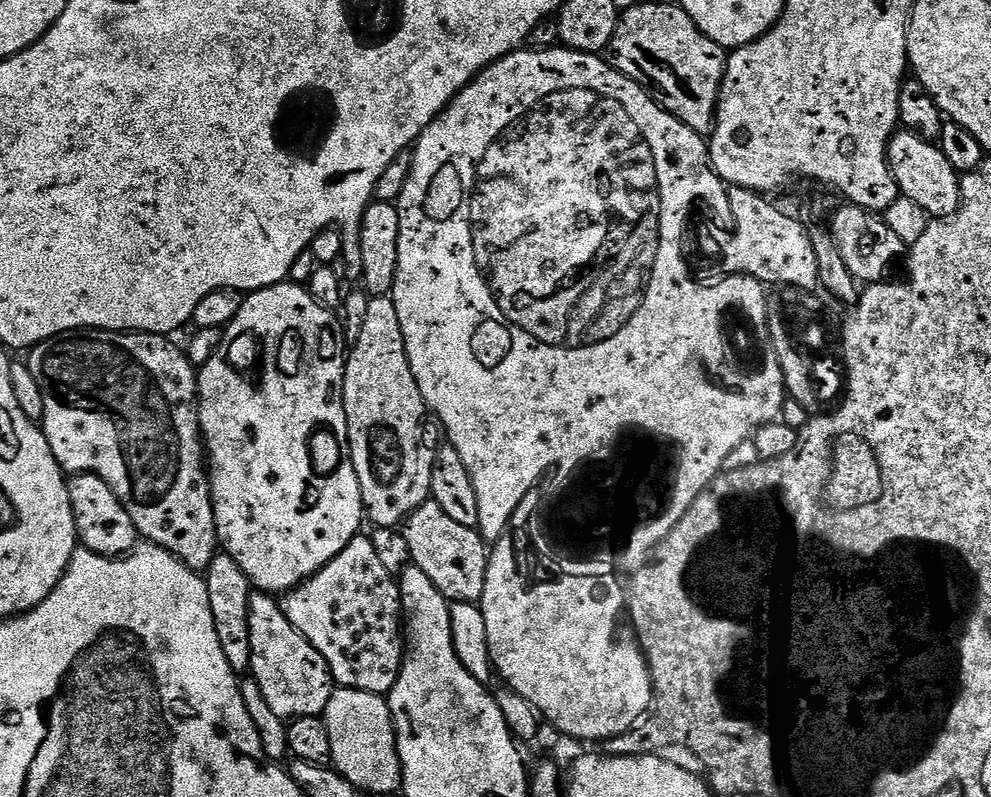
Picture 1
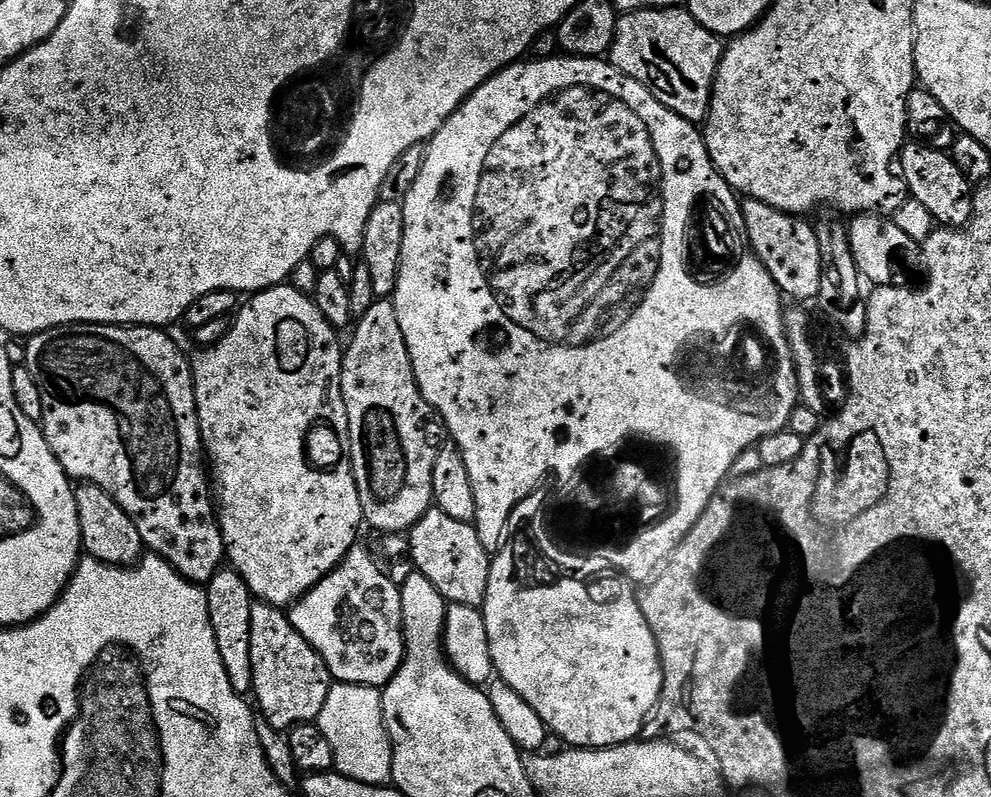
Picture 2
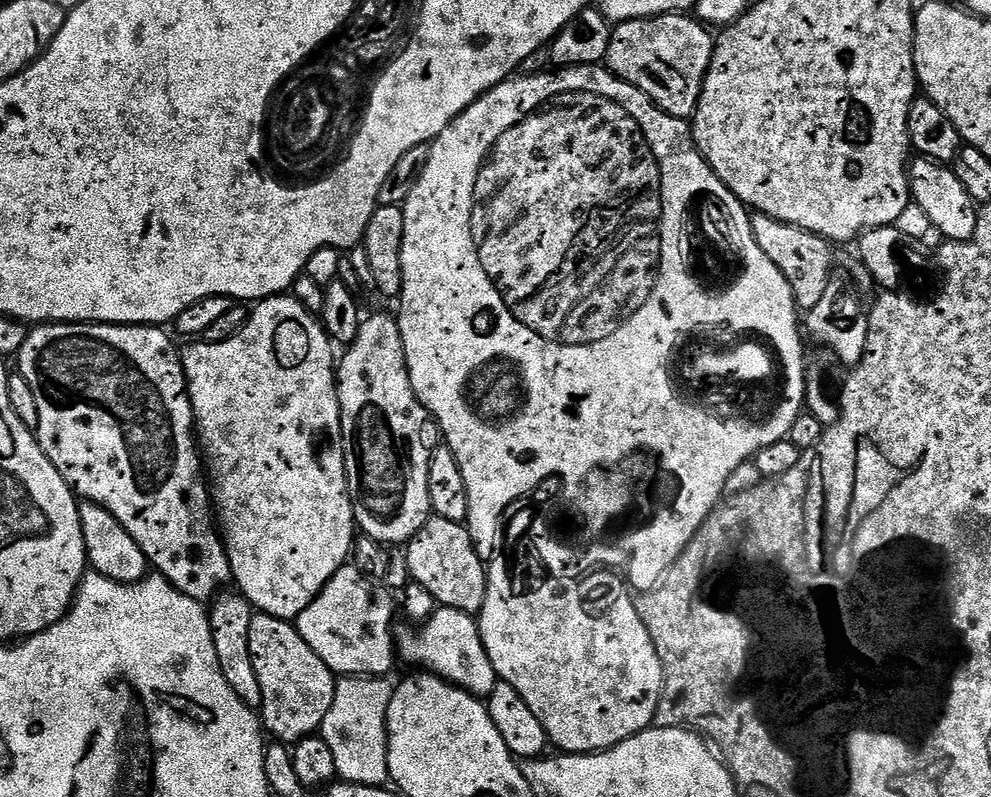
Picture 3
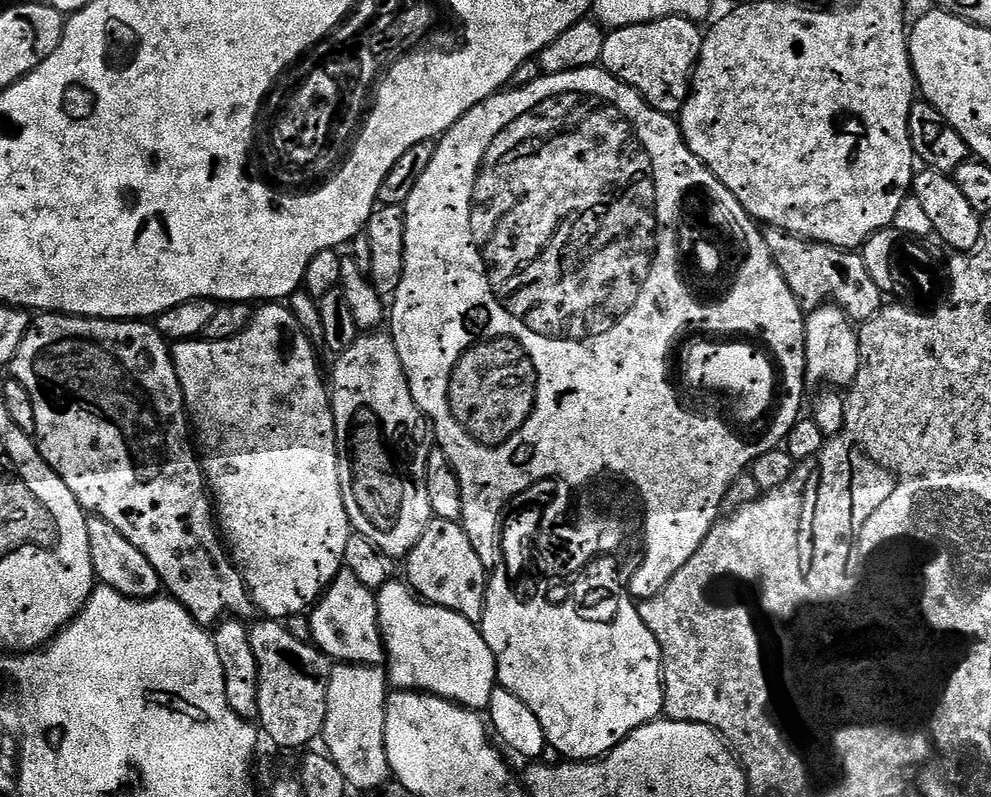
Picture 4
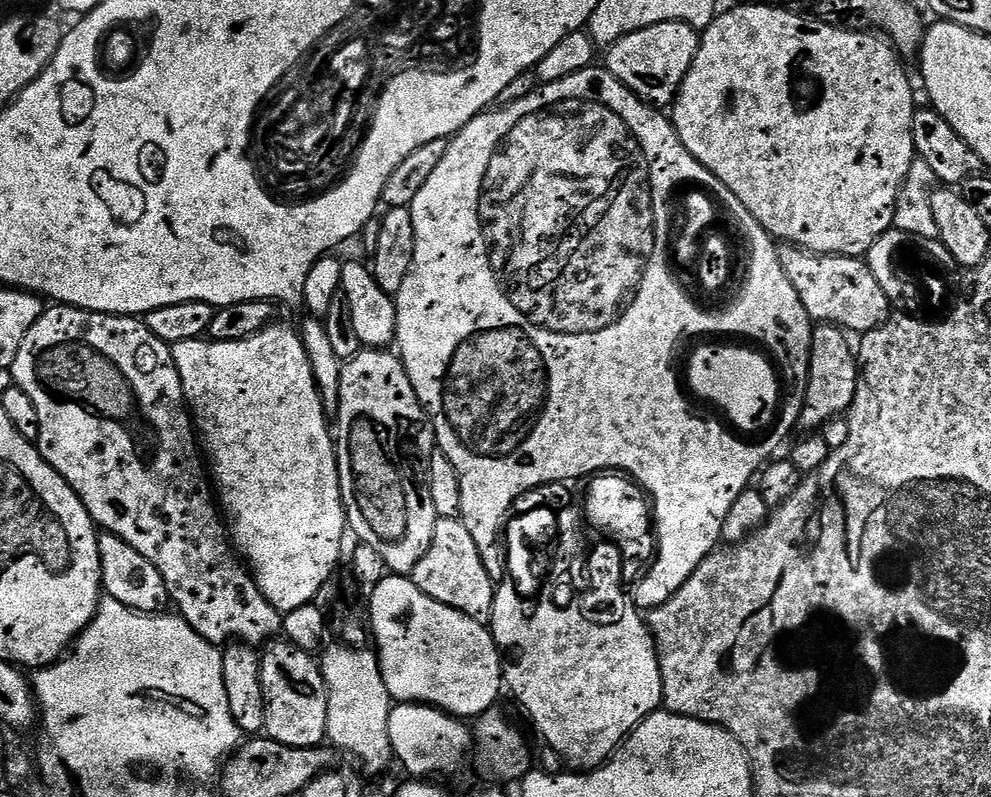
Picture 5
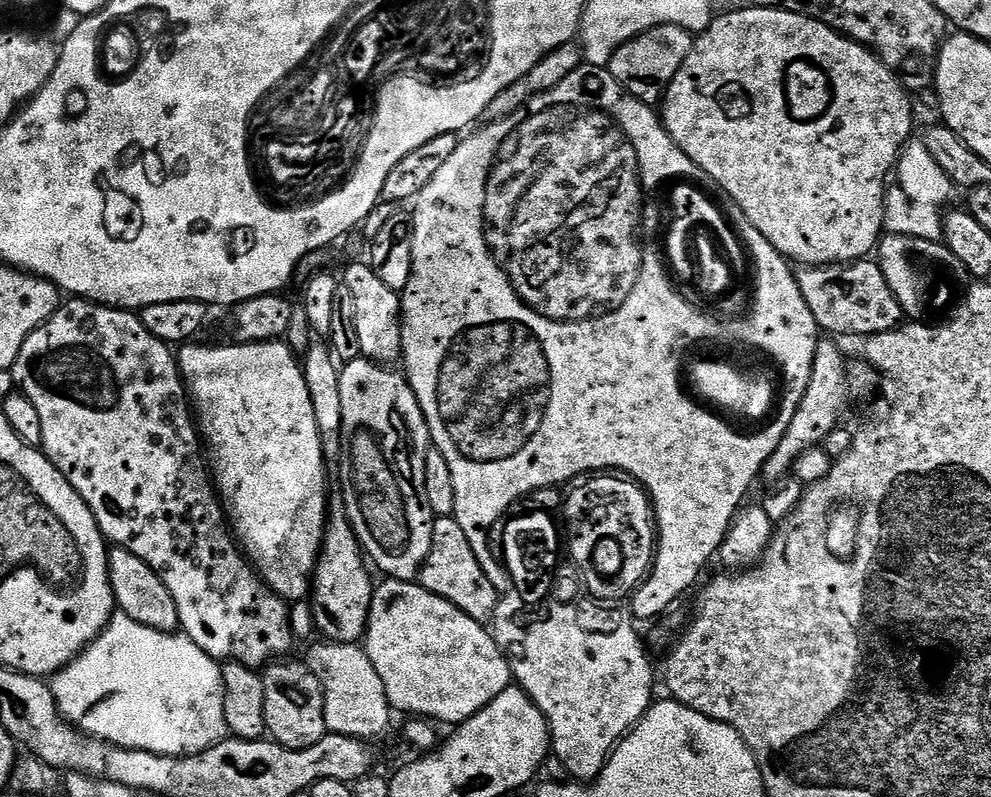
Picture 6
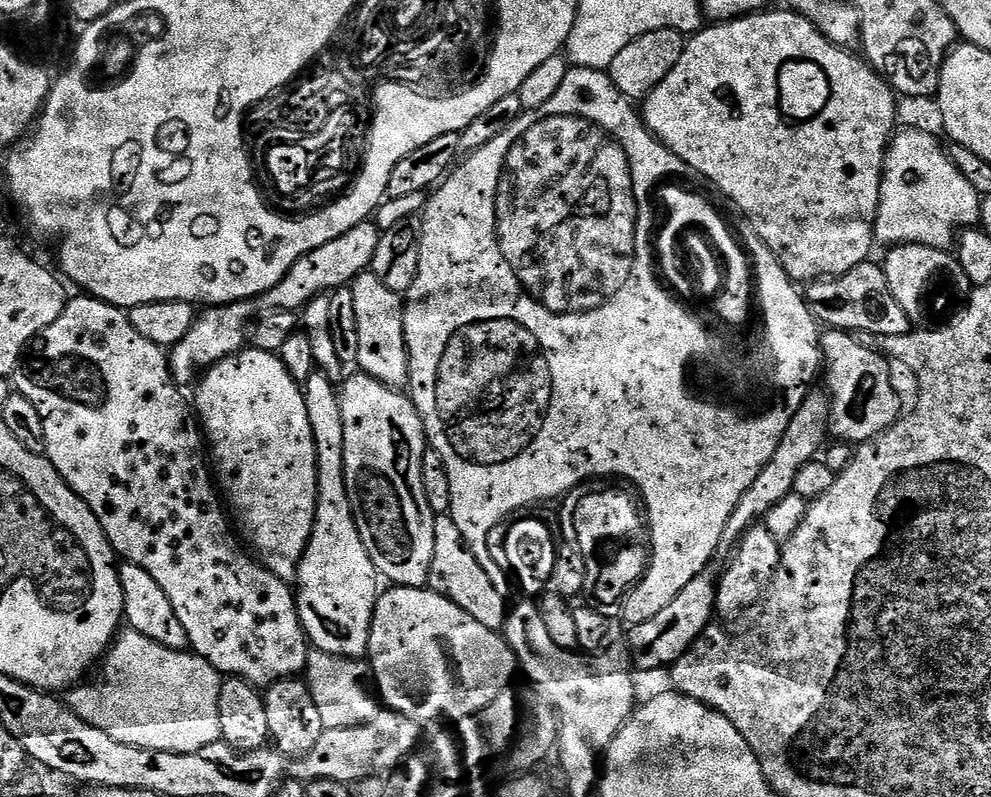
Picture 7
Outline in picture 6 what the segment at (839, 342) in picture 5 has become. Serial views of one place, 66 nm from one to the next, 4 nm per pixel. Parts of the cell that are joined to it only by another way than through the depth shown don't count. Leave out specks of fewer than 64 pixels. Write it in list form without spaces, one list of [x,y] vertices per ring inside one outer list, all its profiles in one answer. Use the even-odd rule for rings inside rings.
[[[820,338],[814,350],[814,370],[810,370],[810,386],[806,386],[806,394],[802,394],[802,402],[798,402],[798,410],[794,410],[794,418],[790,418],[790,426],[786,426],[786,434],[782,434],[782,442],[778,442],[778,450],[764,464],[763,479],[779,482],[793,471],[795,460],[811,448],[823,445],[825,438],[841,423],[840,415],[844,407],[850,403],[848,395],[848,370],[844,352],[832,338]]]

